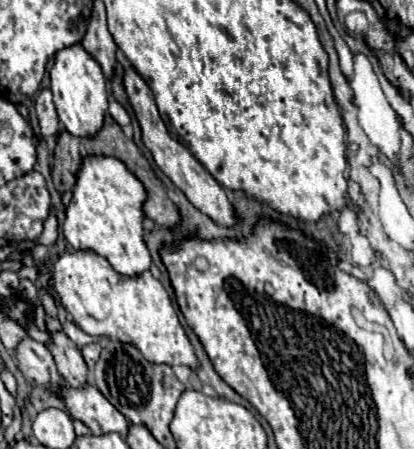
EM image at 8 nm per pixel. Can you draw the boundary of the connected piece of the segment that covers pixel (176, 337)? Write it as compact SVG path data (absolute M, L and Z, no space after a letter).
M73 250L57 258L49 278L49 288L83 332L91 336L117 336L117 340L137 346L141 354L155 364L199 366L167 290L149 270L131 278L121 276L97 252Z

